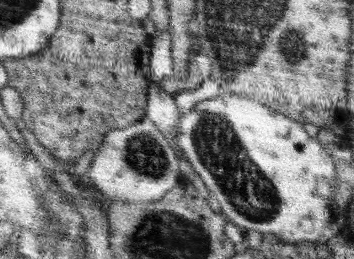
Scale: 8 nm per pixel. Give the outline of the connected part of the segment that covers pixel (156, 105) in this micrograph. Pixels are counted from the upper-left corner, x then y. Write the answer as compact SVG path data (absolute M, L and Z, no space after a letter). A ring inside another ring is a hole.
M149 84L149 106L146 111L148 119L153 121L157 128L168 139L169 144L173 144L176 134L176 125L181 113L176 107L175 96L169 95L164 89Z

